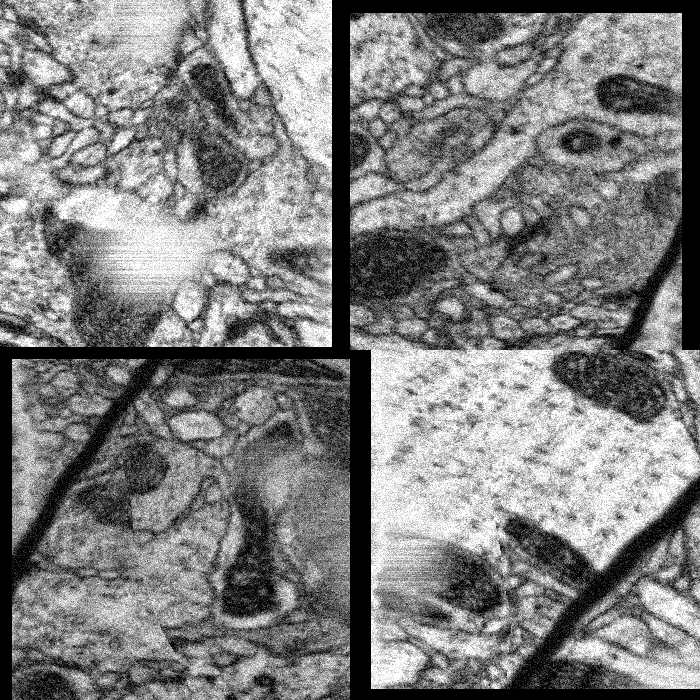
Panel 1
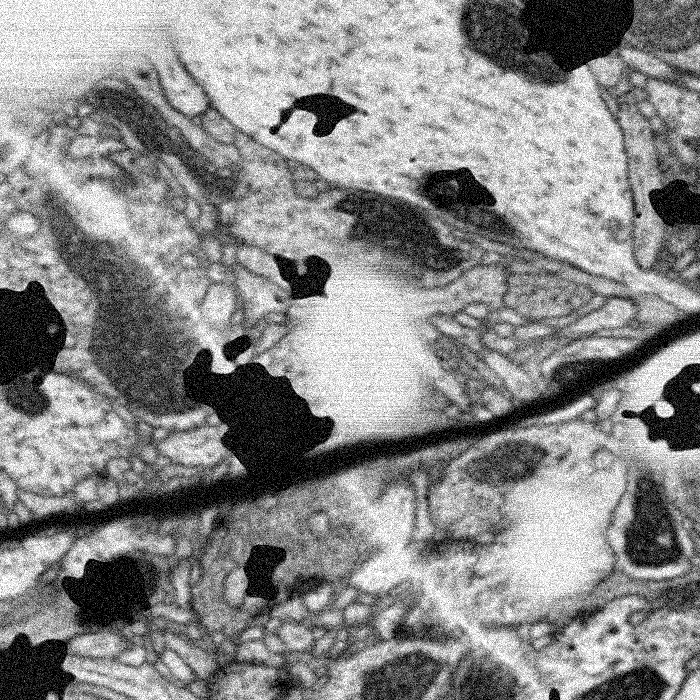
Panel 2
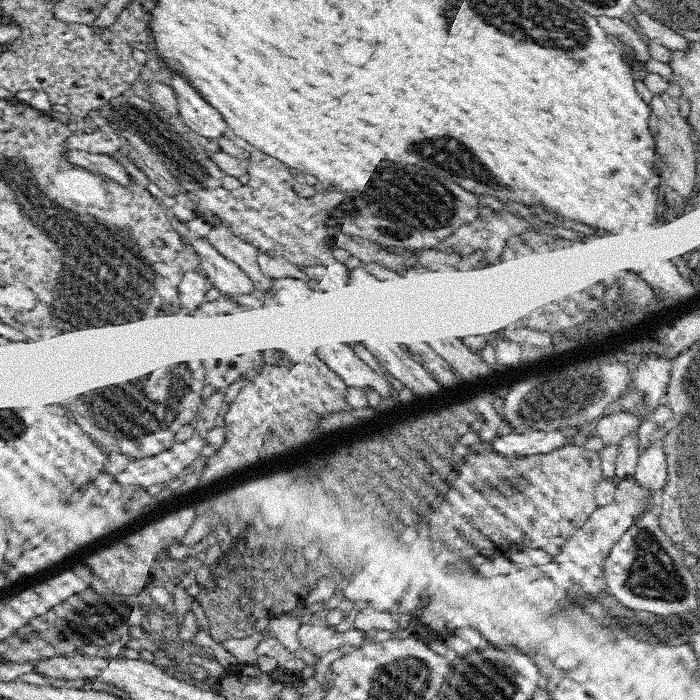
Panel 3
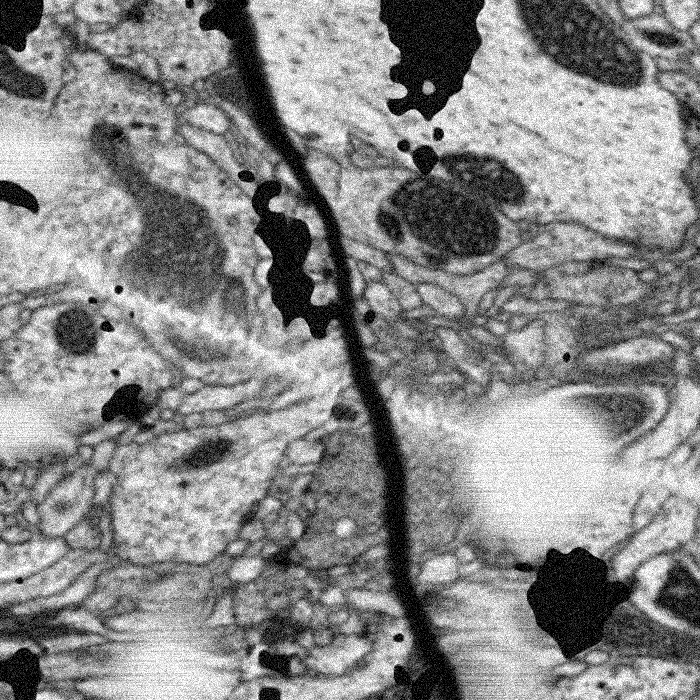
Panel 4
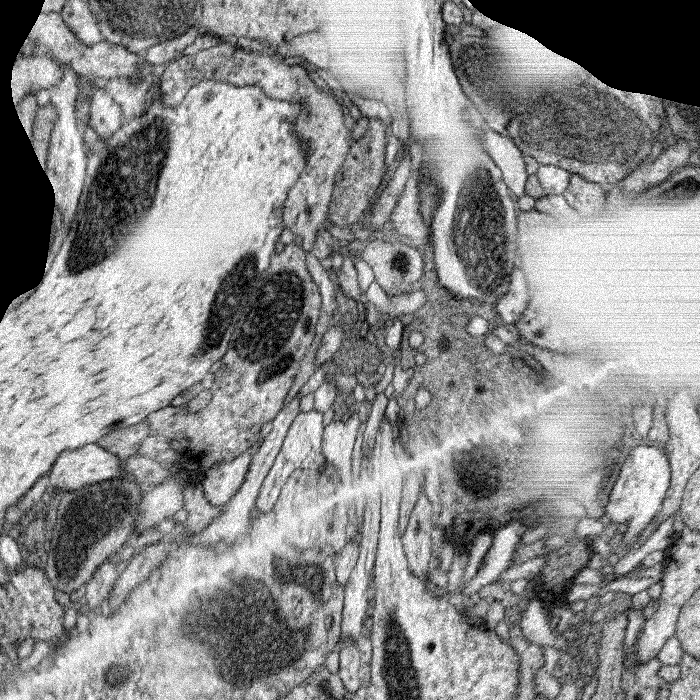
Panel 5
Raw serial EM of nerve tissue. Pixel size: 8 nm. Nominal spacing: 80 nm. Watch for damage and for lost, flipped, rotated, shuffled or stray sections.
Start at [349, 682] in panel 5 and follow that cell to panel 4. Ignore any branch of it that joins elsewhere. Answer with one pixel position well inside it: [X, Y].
[211, 397]

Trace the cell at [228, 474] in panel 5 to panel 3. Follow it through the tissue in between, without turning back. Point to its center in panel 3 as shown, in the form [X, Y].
[245, 255]

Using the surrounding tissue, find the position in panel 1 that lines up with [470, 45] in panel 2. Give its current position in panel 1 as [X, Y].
[547, 377]

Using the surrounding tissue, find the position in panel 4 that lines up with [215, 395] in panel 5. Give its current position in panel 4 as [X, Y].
[363, 168]

